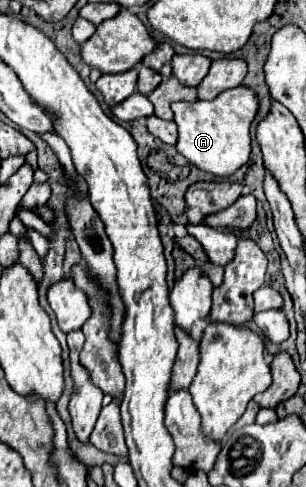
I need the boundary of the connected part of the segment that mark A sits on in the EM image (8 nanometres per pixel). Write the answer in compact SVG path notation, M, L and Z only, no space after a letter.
M235 87L219 93L213 101L173 103L175 123L179 127L177 151L197 169L215 177L229 177L247 163L251 153L249 127L257 113L257 99L249 87Z

